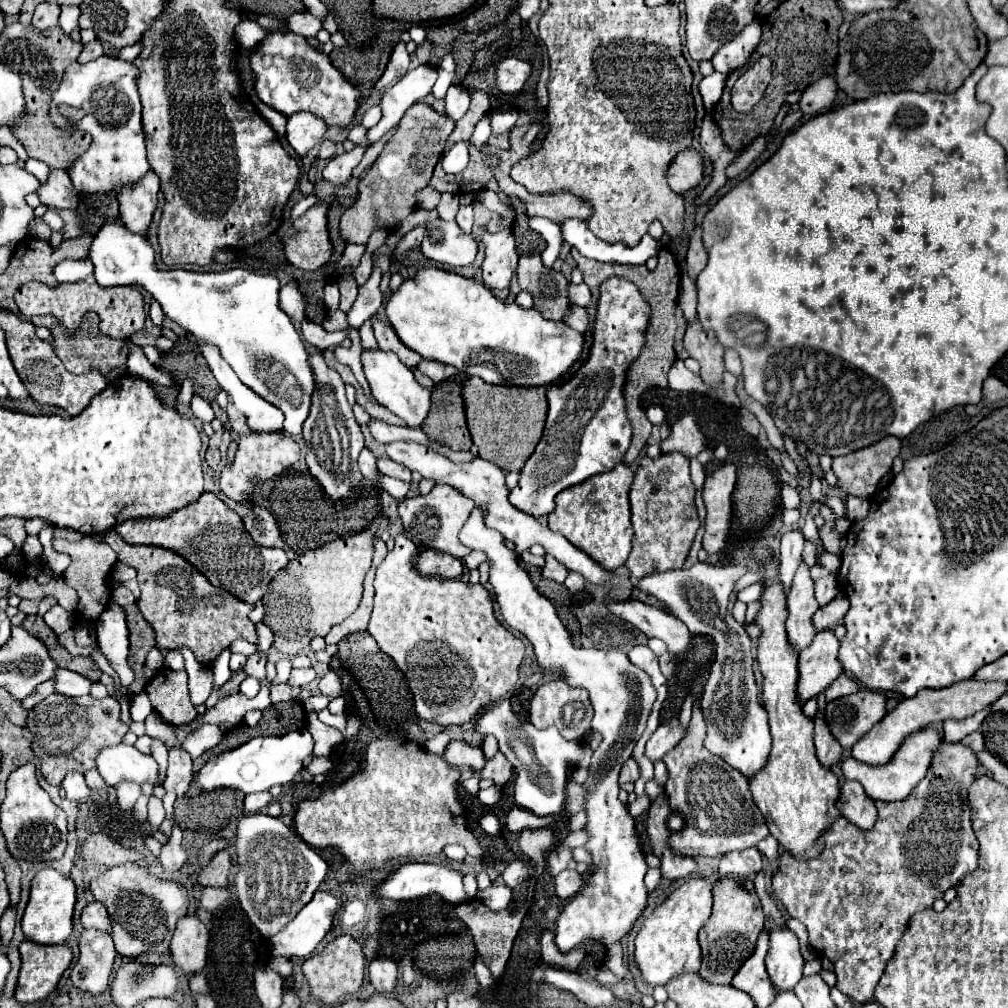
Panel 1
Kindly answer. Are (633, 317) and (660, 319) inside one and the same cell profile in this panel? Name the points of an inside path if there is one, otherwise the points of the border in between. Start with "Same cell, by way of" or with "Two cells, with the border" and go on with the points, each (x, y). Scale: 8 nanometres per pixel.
Two cells, with the border (628, 278), (639, 288), (643, 298), (651, 307), (650, 329), (648, 329), (646, 344), (639, 358)

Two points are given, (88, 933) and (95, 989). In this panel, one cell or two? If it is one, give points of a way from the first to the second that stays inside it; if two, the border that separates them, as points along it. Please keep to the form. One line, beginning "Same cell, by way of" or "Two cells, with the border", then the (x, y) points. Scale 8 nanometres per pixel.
Same cell, by way of (88, 955)

